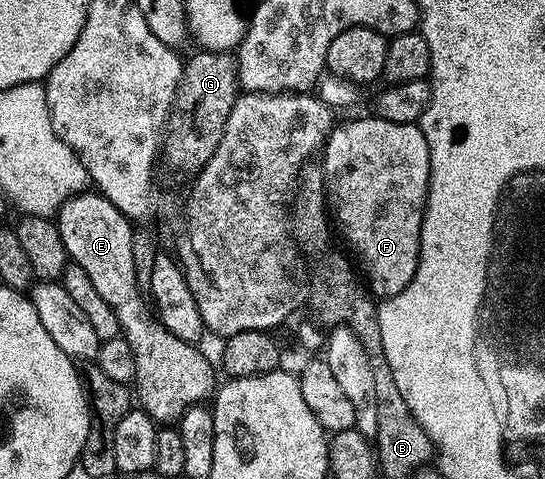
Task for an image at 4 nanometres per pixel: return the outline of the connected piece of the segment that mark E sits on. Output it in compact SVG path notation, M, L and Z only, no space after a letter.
M87 189L64 201L56 222L60 237L64 237L64 249L72 262L88 273L100 297L112 305L112 313L116 313L122 326L120 333L128 345L132 345L132 353L136 353L136 377L132 387L137 402L138 399L142 402L139 403L141 410L148 412L159 425L173 424L189 407L201 404L205 400L202 398L215 390L214 371L195 344L180 341L180 337L168 333L164 325L151 316L147 300L140 289L136 289L136 264L132 262L136 231L130 228L133 227L131 220L97 190Z

